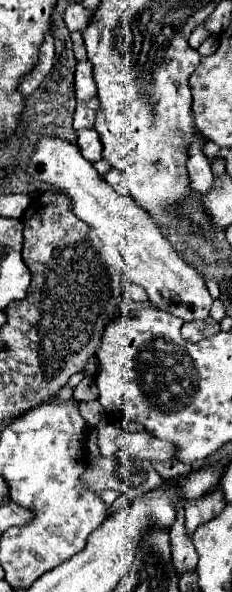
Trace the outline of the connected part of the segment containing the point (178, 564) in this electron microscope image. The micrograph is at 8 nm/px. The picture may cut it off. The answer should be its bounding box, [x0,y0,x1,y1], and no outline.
[171,506,197,574]

